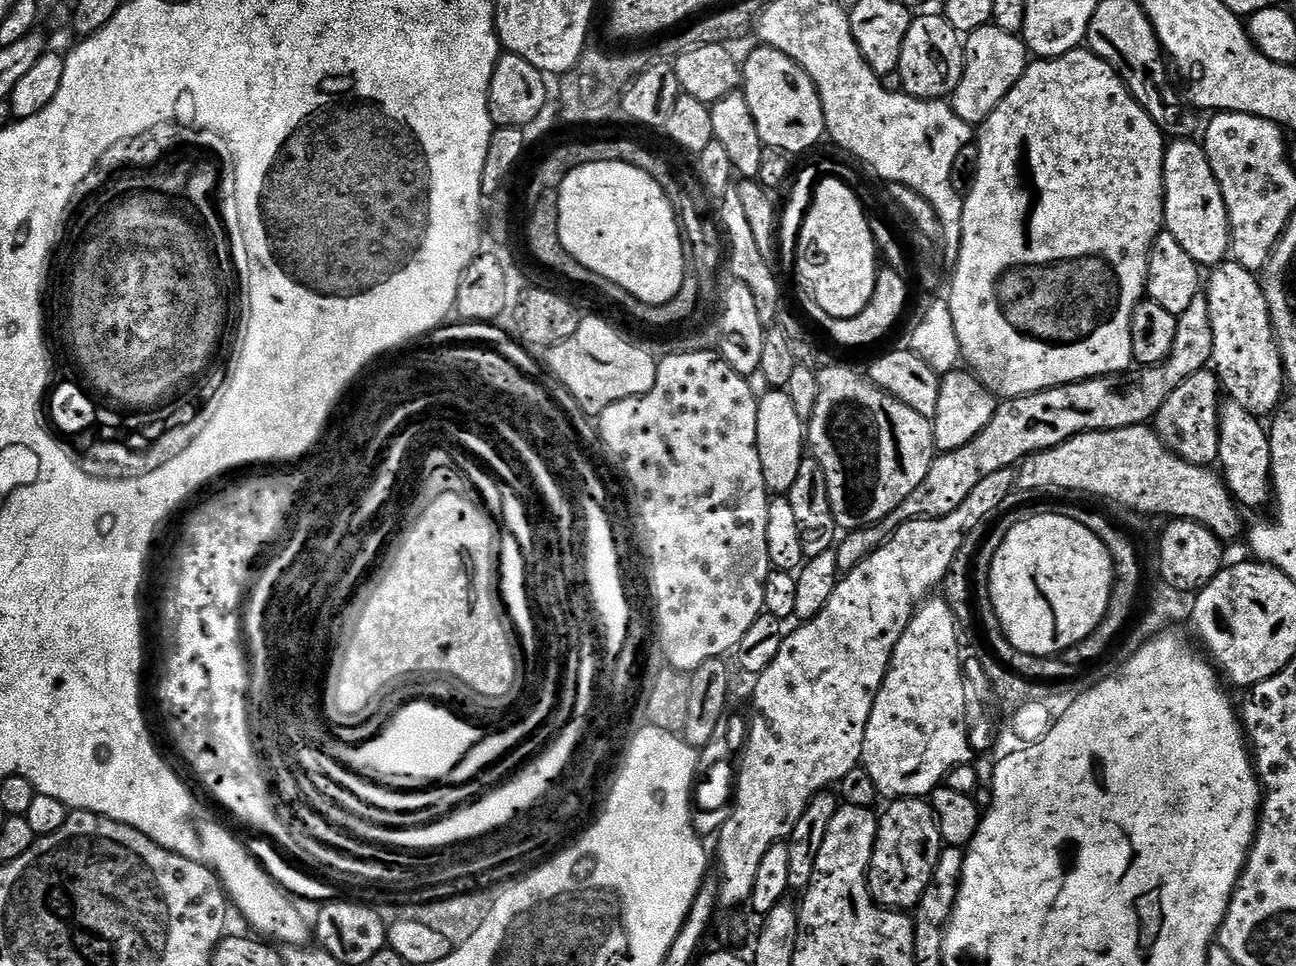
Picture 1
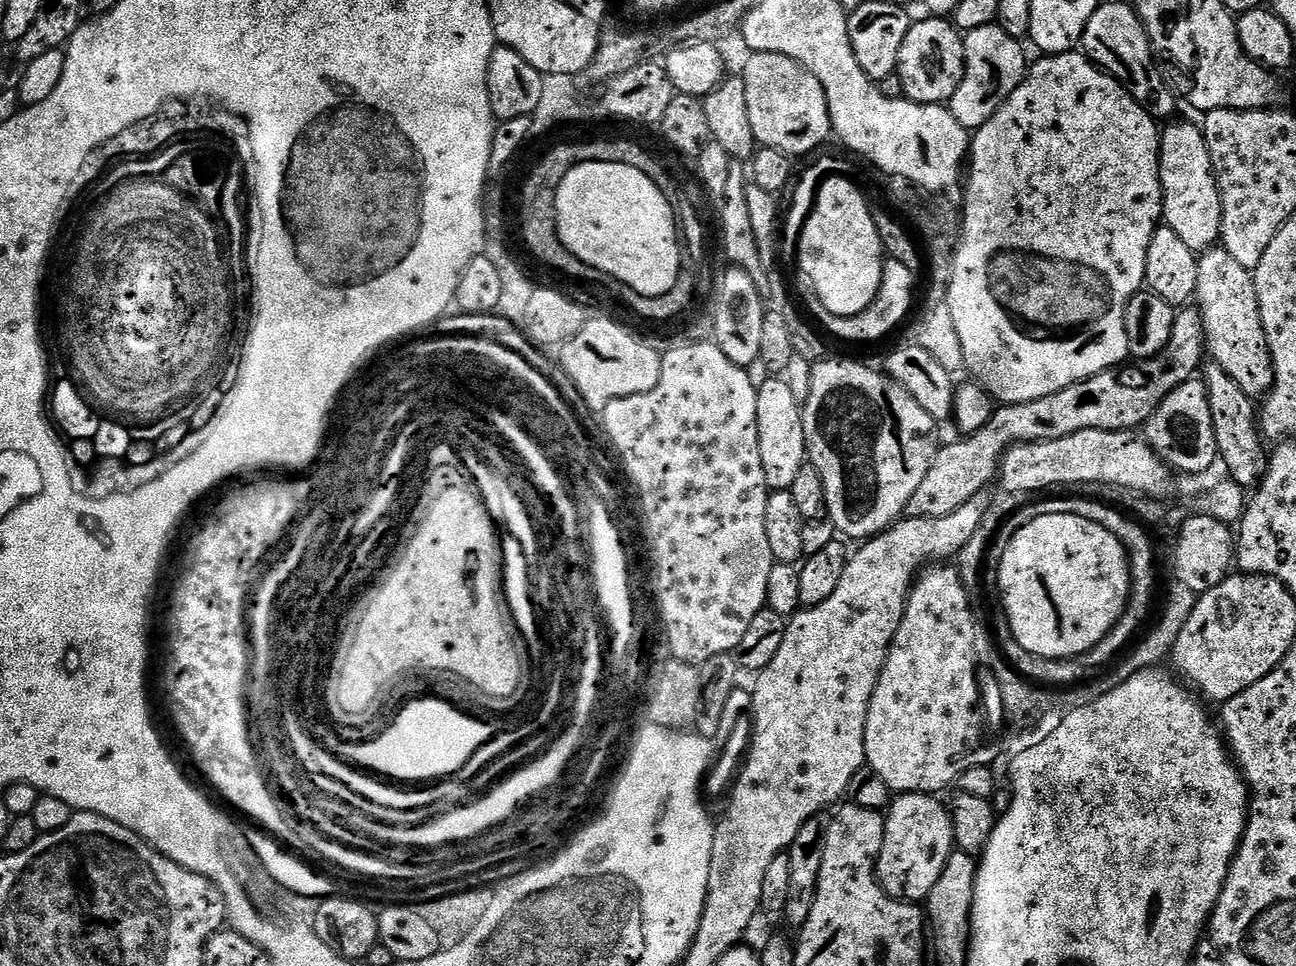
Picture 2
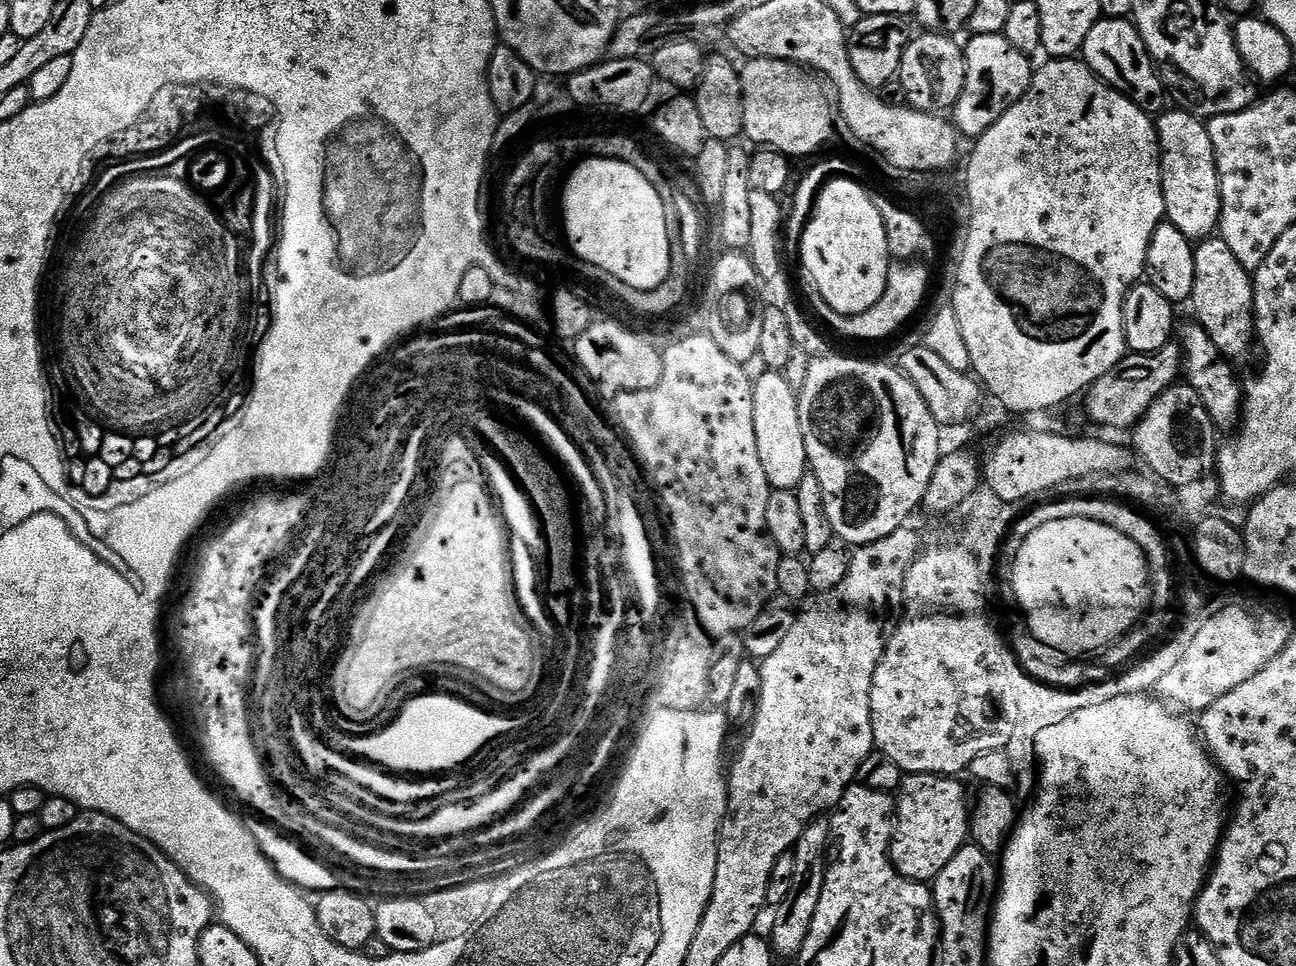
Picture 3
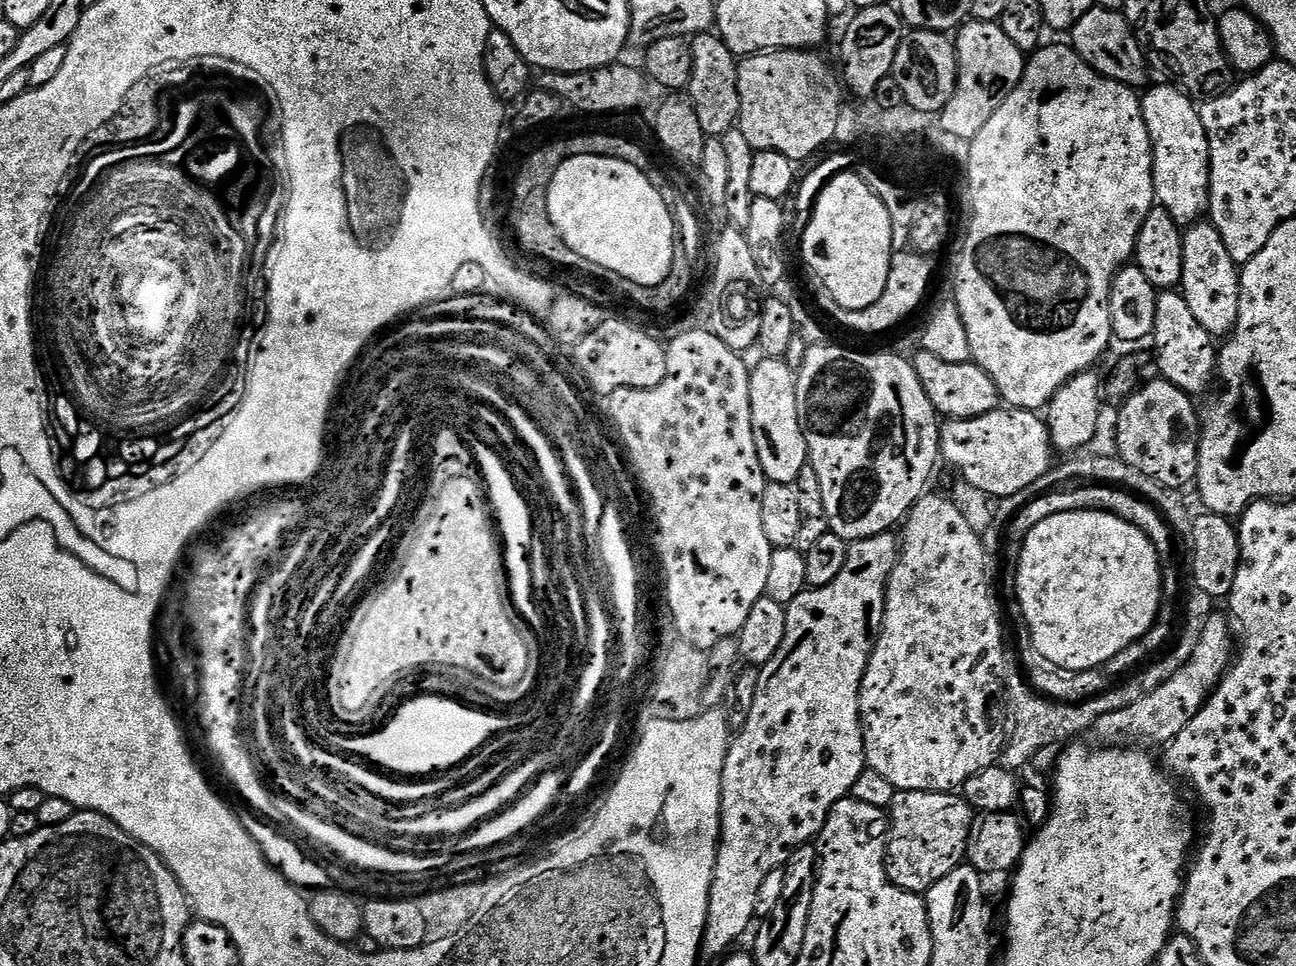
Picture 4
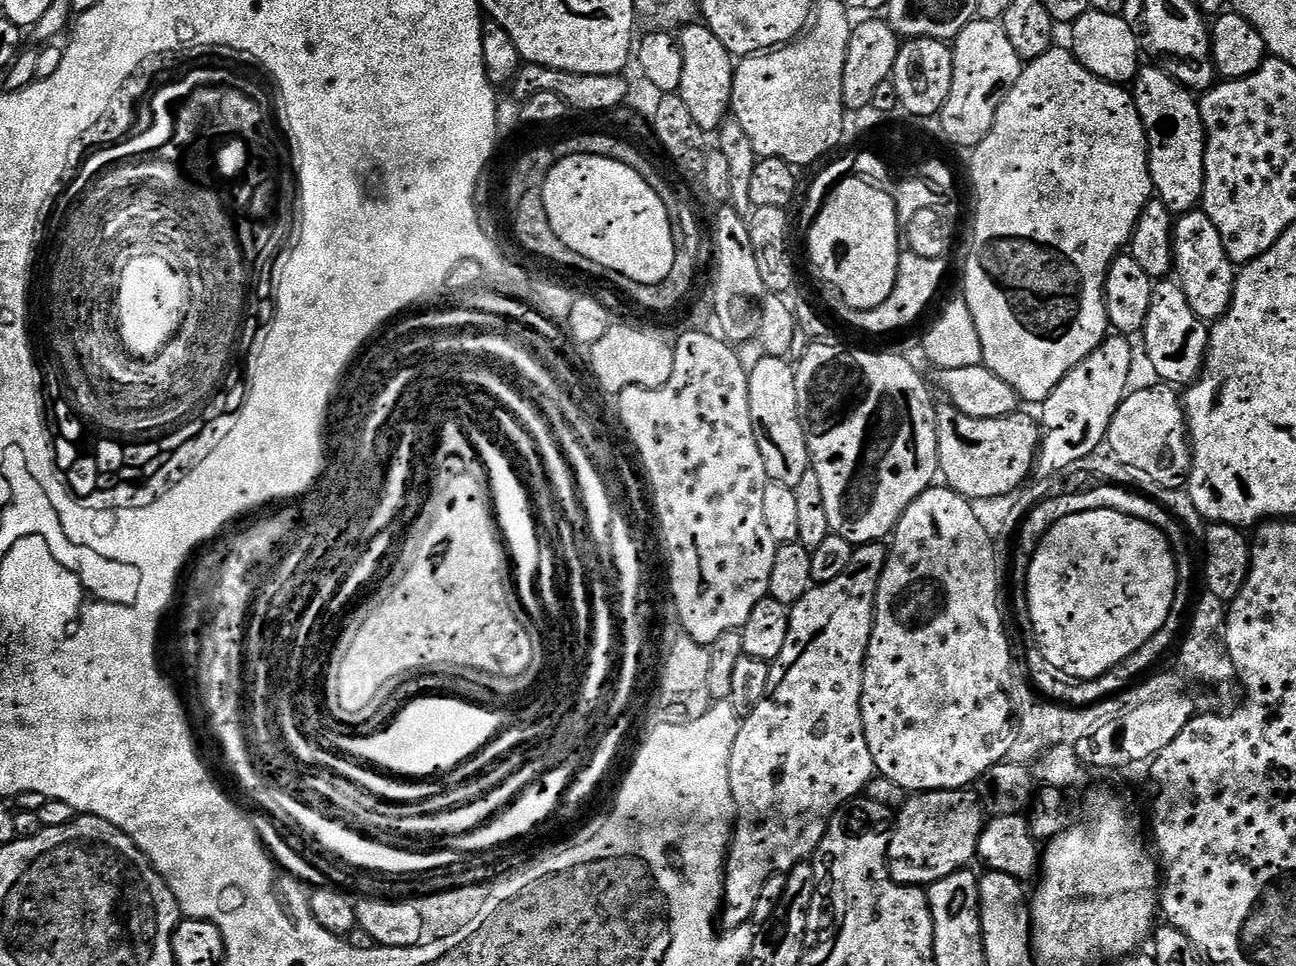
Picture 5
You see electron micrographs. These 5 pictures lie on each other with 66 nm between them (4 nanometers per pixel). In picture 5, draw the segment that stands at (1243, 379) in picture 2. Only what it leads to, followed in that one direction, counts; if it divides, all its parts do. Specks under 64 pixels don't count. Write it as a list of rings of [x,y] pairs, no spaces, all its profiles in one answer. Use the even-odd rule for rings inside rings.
[[[1193,210],[1175,217],[1172,239],[1174,272],[1194,314],[1205,322],[1219,320],[1228,311],[1238,275],[1232,259],[1226,254],[1226,246],[1222,246],[1222,234],[1218,234],[1206,213]]]

